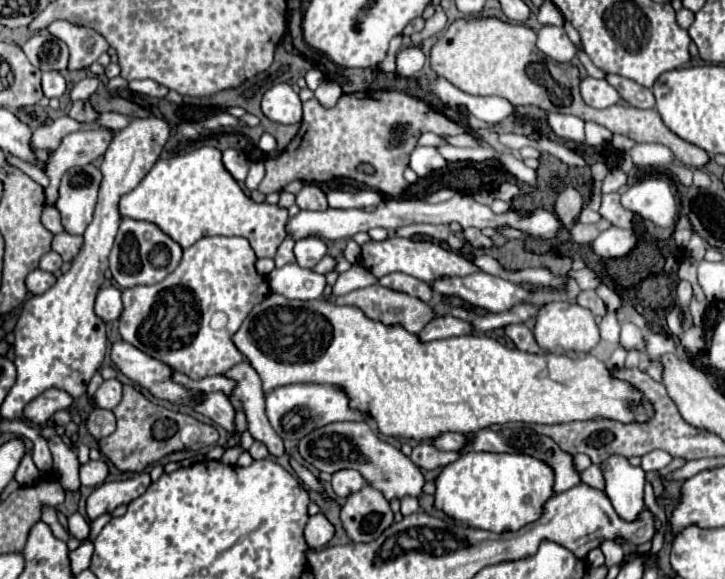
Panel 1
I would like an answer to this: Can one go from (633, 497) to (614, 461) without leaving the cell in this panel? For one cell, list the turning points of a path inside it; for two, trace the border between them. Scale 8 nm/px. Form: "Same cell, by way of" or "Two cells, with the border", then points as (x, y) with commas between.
Same cell, by way of (622, 480)

